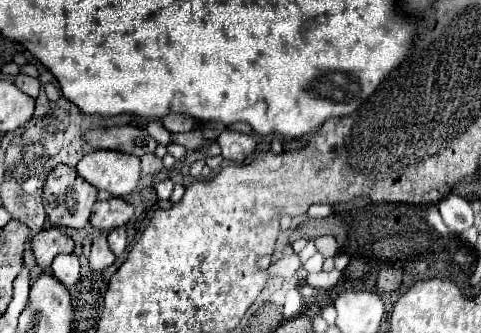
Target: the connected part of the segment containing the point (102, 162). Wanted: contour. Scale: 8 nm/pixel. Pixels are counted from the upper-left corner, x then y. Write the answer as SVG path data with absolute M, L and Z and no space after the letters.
M95 150L77 164L83 176L97 190L107 190L115 198L125 198L139 182L139 158L115 150Z

